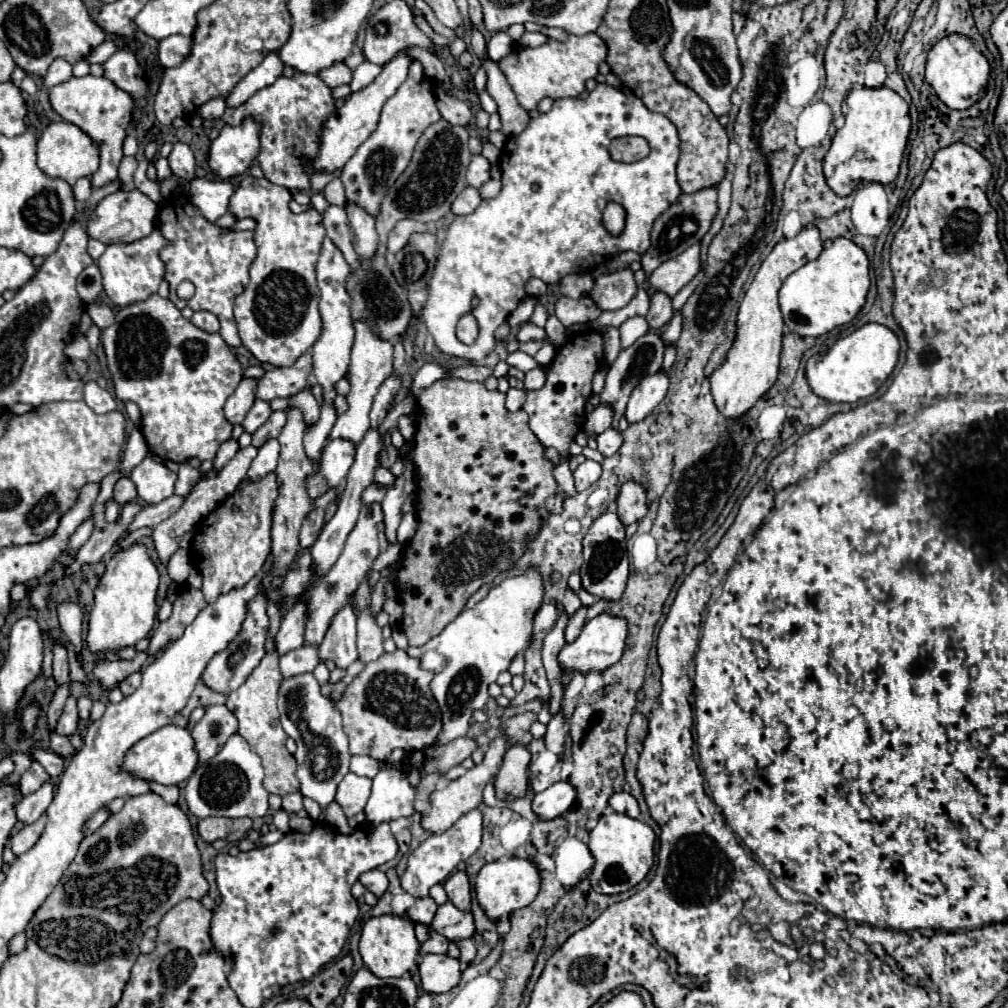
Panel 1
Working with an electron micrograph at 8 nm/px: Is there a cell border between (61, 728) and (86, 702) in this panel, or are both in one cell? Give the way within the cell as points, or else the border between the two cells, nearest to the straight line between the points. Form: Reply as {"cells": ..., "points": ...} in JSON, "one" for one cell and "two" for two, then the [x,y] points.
{"cells":"two","points":[[77,699],[79,714],[78,731]]}

